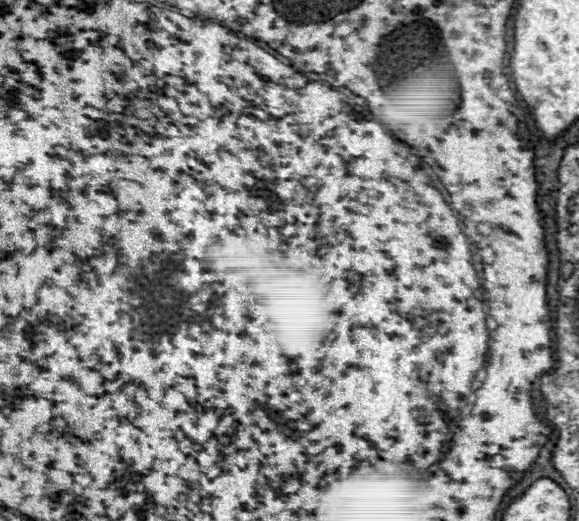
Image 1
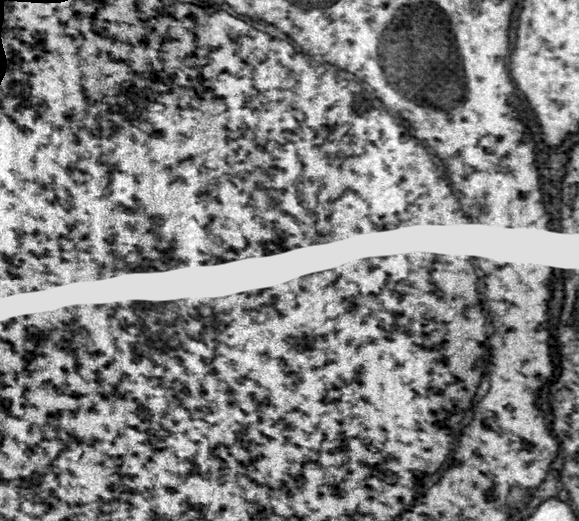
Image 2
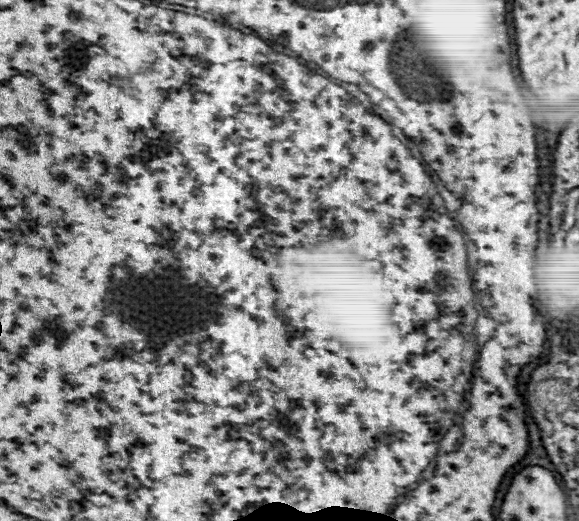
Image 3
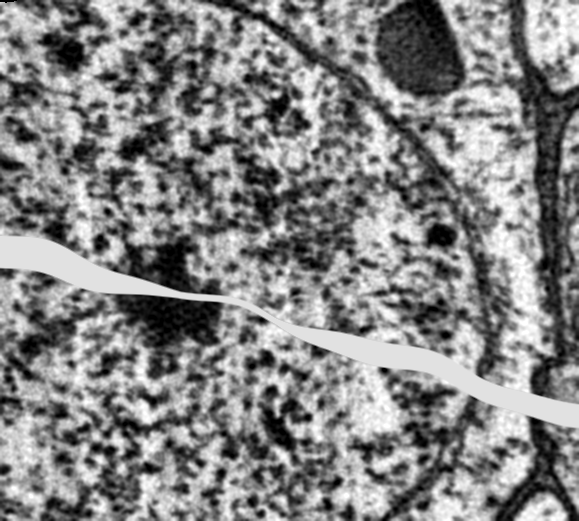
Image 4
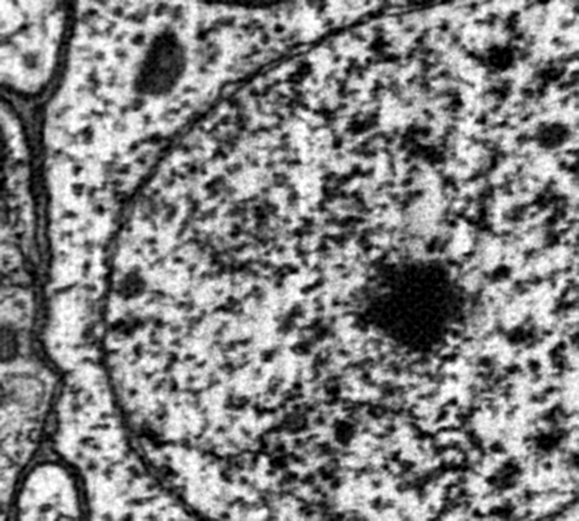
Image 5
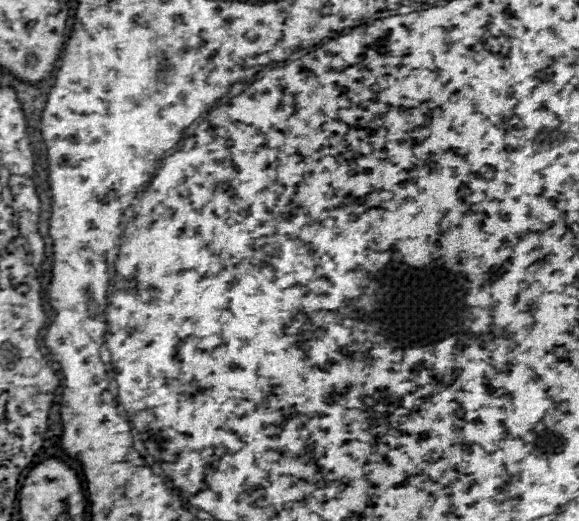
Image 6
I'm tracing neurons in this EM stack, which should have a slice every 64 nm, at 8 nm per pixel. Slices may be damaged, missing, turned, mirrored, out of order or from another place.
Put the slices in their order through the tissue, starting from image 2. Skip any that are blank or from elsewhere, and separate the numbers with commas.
2, 1, 4, 3, 5, 6

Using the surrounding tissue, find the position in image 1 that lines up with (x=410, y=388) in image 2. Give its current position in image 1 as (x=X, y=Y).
(x=411, y=379)

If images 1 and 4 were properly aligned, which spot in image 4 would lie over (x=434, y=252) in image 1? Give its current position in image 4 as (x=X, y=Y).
(x=435, y=245)

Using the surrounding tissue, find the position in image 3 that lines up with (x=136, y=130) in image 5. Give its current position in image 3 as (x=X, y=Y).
(x=442, y=130)

